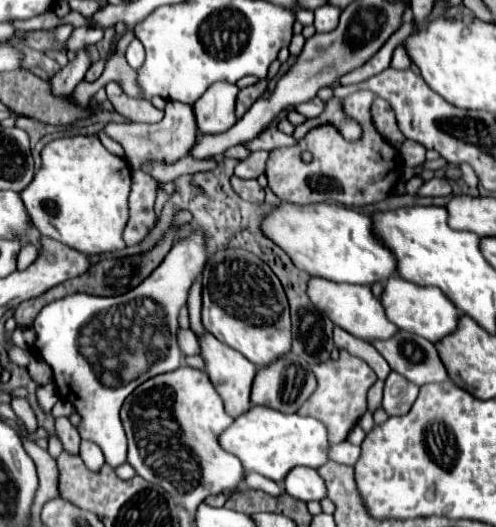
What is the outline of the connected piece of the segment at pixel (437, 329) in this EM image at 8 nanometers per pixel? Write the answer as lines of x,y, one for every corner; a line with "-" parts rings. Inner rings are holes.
399,276
389,278
389,282
385,284
385,290
381,294
381,304
385,306
387,318
397,328
419,334
431,342
445,338
447,334
451,334
457,328
459,310
453,306
453,302
449,302
449,298
445,298
445,294
439,288
433,288
433,286
417,286

